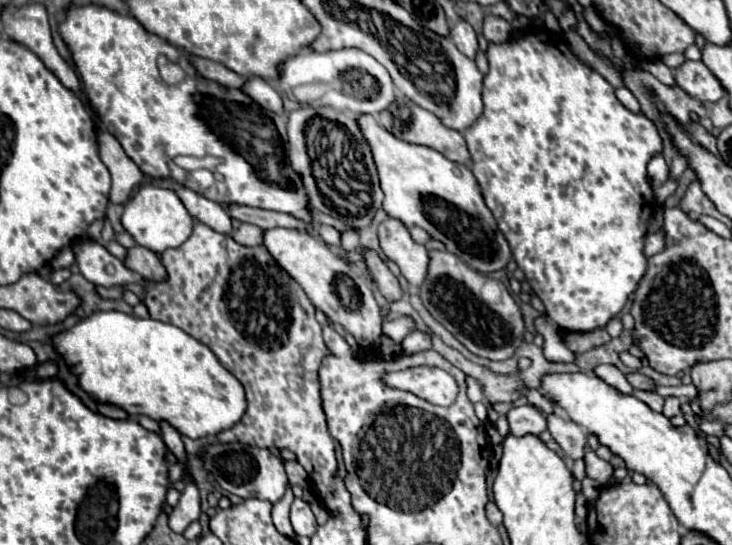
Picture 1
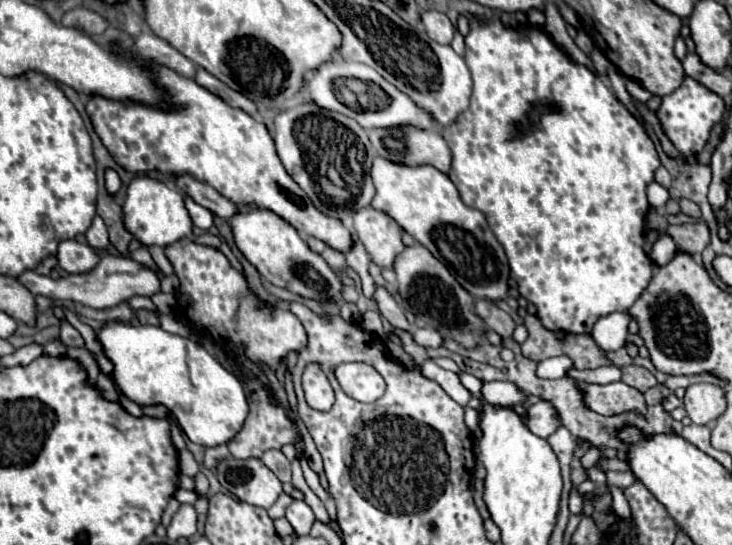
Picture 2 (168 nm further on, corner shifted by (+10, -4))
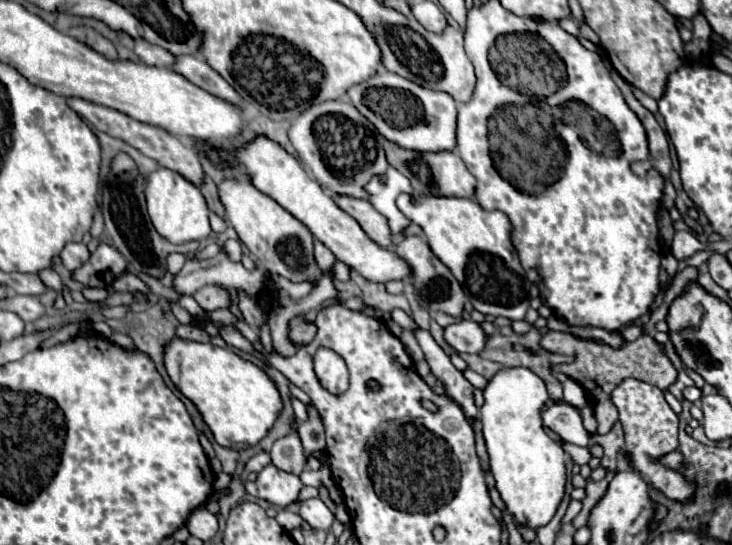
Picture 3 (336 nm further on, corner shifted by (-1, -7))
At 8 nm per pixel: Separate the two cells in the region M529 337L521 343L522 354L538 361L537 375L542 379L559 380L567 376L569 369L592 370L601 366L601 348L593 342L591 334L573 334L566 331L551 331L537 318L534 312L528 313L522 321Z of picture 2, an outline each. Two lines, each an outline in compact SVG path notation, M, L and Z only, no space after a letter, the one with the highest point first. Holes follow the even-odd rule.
M534 312L528 313L522 322L529 332L529 337L520 345L525 357L540 362L549 357L566 356L572 360L574 369L602 367L602 349L595 345L591 334L551 331L541 324Z
M556 356L538 362L537 375L542 379L559 380L567 376L567 371L573 368L570 357Z

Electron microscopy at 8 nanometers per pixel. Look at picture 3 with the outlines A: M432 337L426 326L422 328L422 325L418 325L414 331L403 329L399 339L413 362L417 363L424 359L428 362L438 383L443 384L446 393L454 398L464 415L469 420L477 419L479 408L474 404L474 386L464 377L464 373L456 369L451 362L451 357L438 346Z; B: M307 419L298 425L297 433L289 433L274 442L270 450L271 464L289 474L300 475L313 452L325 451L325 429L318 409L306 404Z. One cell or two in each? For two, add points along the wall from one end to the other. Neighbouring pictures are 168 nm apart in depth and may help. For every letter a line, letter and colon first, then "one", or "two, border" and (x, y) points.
A: two, border (413, 331), (413, 336), (425, 358)
B: two, border (297, 433), (302, 447), (306, 461)

